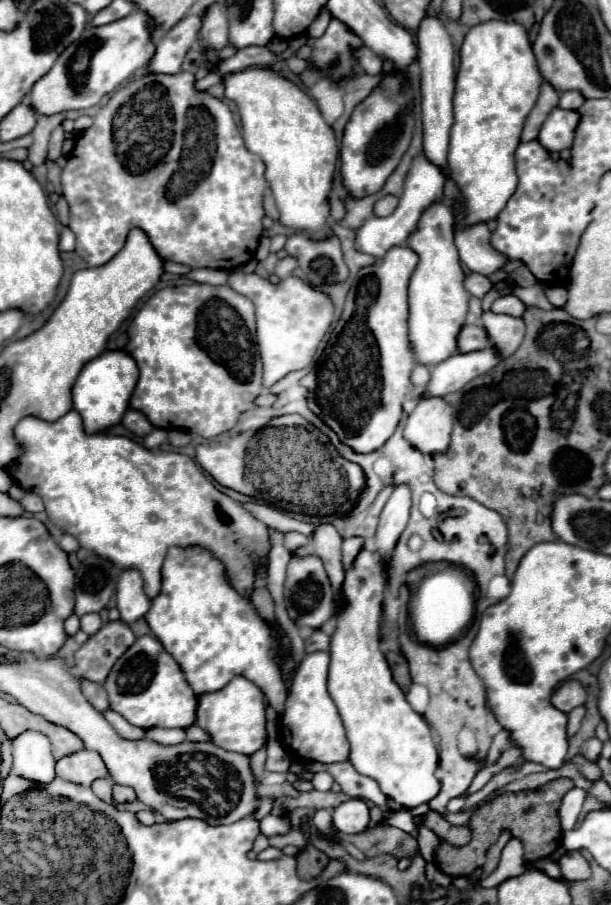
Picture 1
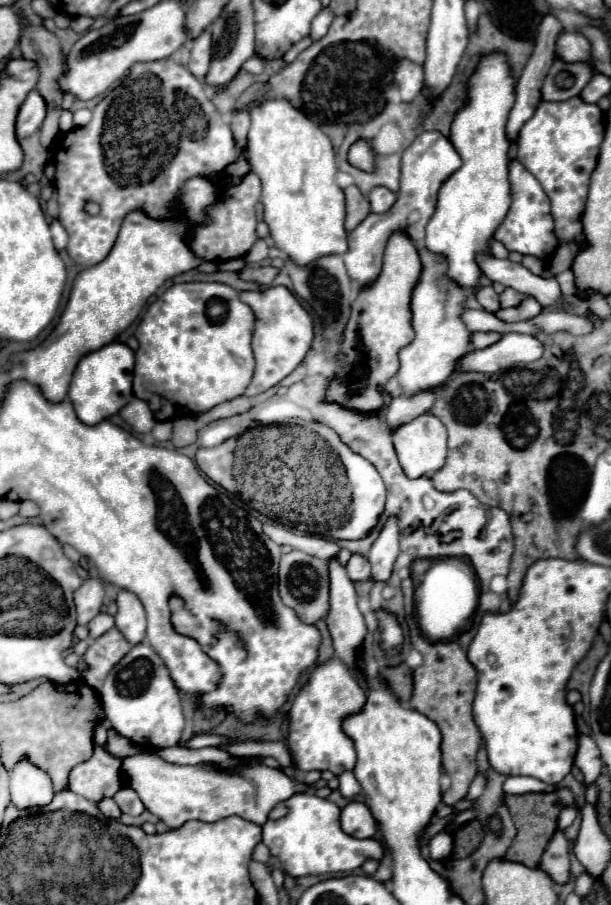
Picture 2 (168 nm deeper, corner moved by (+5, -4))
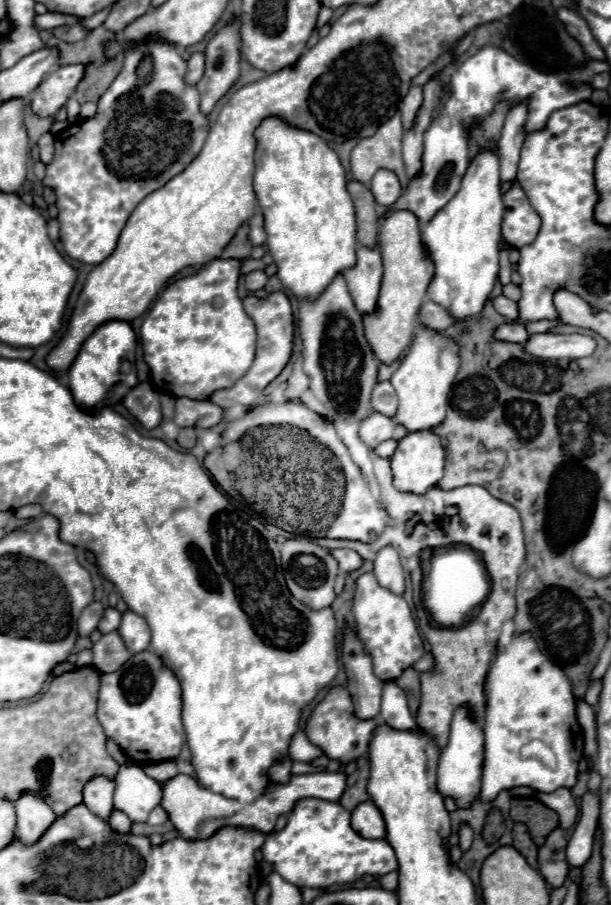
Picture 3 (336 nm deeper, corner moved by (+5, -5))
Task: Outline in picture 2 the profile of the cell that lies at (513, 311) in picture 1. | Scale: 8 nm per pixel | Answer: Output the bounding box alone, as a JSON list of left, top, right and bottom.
[500,288,522,308]

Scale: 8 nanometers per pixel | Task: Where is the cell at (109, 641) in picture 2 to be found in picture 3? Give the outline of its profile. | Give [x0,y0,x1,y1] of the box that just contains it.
[92,631,132,673]

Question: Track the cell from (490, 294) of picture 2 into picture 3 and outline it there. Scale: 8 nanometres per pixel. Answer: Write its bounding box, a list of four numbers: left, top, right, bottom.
[492,295,518,319]

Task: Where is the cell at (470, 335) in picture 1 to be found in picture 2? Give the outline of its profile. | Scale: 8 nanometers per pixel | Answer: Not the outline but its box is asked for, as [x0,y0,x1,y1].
[472,332,502,348]

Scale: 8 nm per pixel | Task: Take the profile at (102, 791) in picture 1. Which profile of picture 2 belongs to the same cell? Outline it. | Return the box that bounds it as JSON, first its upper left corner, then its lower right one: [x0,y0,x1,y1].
[98,798,122,820]

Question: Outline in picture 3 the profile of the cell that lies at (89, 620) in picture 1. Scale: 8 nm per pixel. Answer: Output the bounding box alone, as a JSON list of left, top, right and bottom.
[98,609,122,633]

